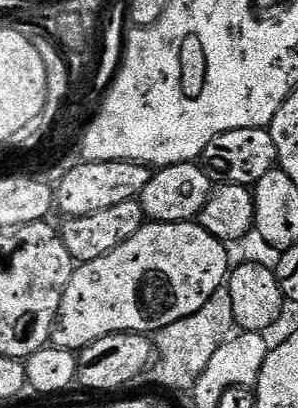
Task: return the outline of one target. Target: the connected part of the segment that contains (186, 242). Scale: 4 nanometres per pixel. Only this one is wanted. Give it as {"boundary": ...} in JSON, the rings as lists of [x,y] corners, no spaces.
{"boundary":[[[144,222],[142,229],[133,233],[129,241],[117,245],[117,249],[105,257],[76,266],[61,297],[59,315],[55,318],[55,328],[51,330],[51,343],[78,353],[106,335],[130,331],[135,335],[147,335],[160,331],[165,325],[173,325],[173,321],[181,321],[181,317],[189,317],[189,313],[197,313],[197,309],[201,309],[201,305],[205,305],[205,301],[209,301],[209,297],[213,297],[213,293],[227,282],[227,251],[228,244],[213,237],[213,233],[199,226],[198,222]]]}

